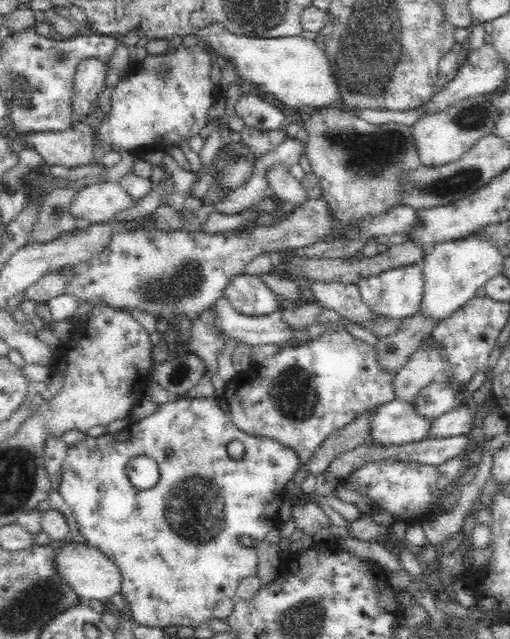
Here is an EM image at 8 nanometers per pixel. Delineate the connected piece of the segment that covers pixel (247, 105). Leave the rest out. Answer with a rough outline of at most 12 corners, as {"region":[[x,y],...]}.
{"region":[[252,91],[235,110],[247,126],[278,130],[281,109]]}

